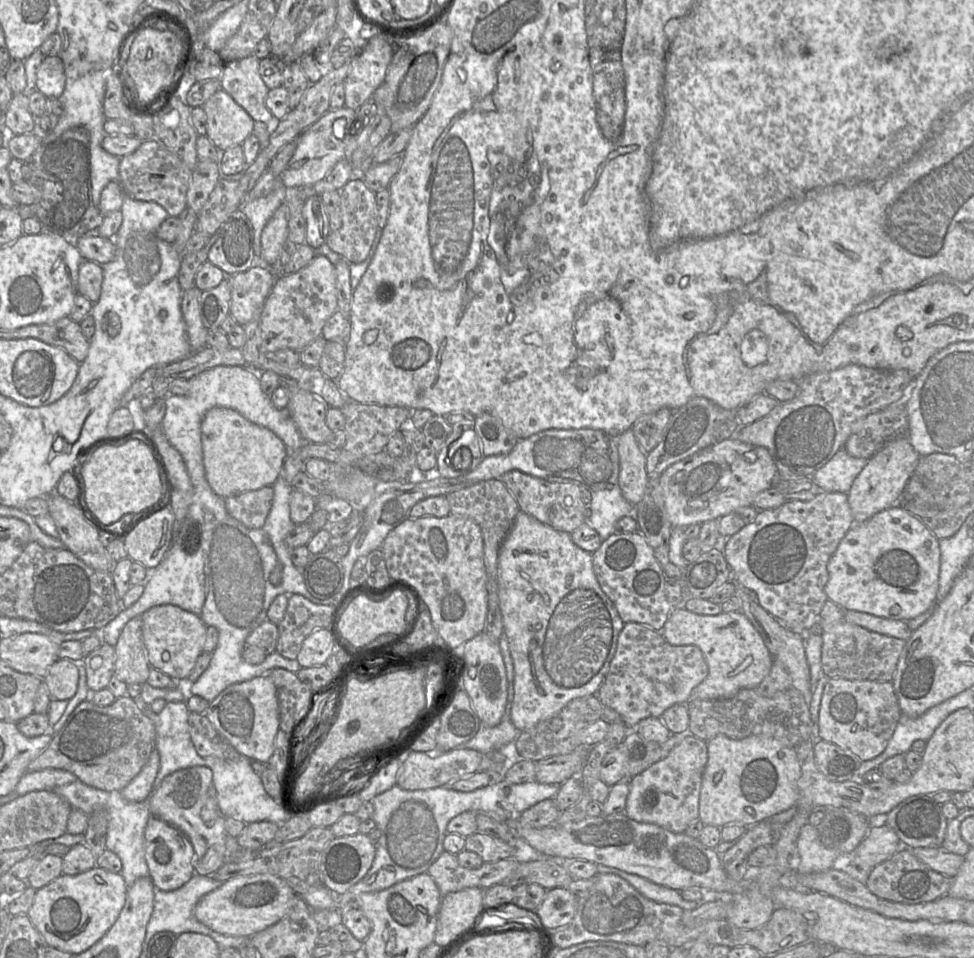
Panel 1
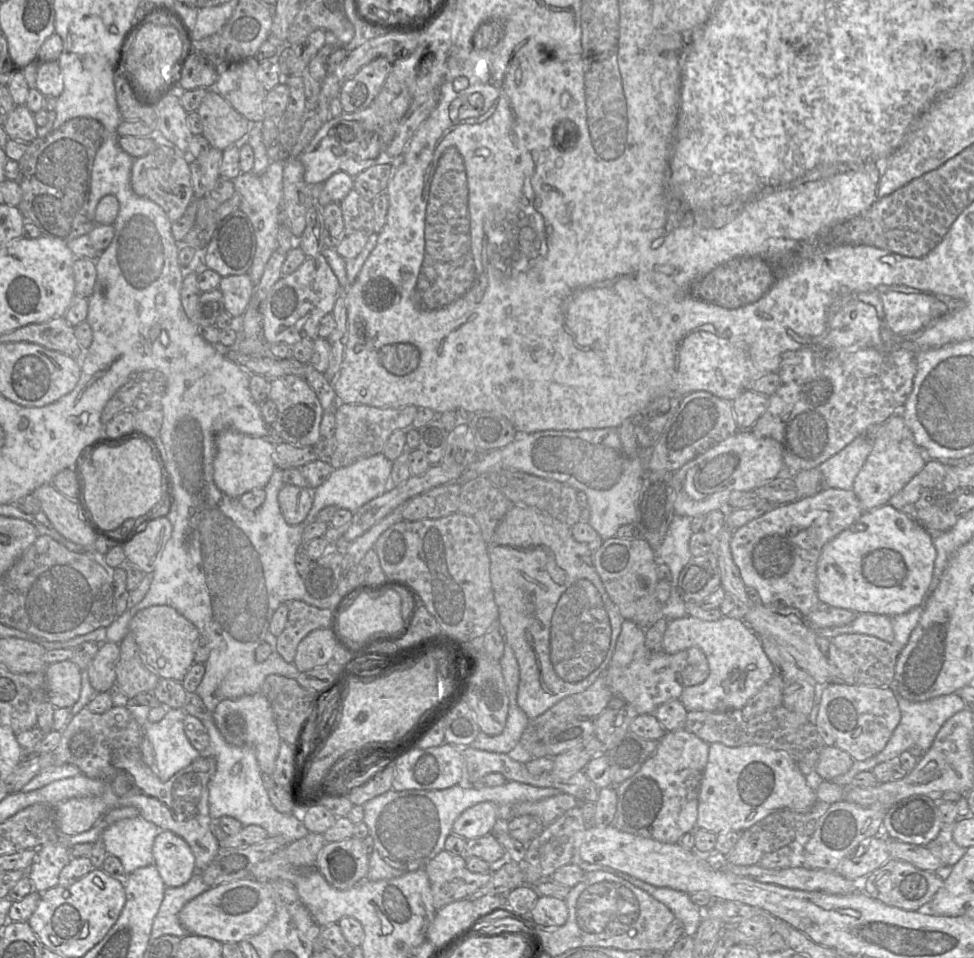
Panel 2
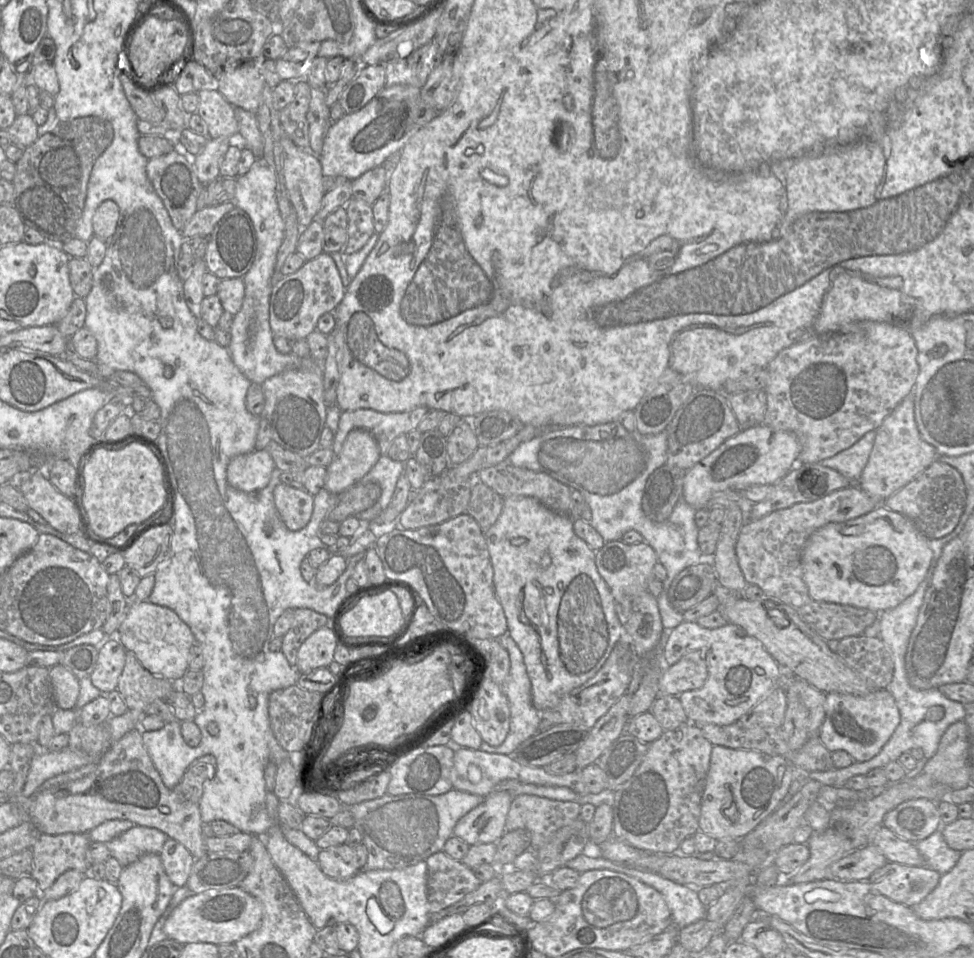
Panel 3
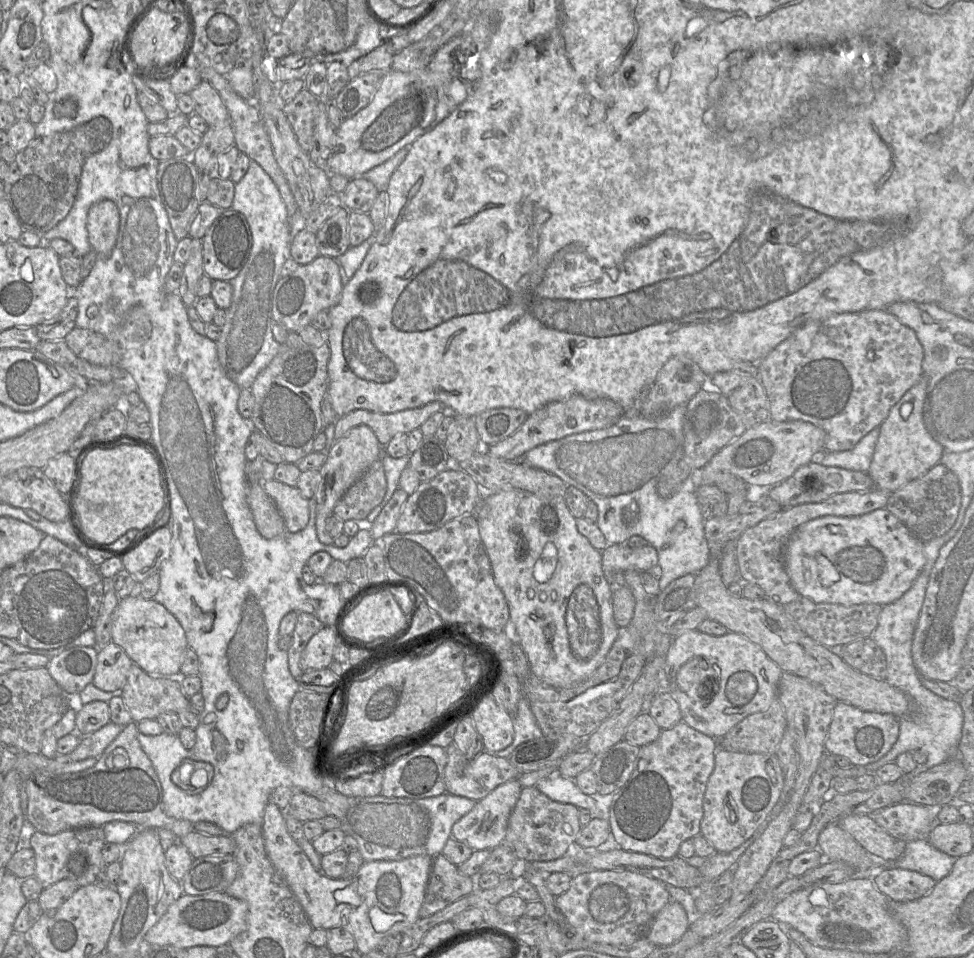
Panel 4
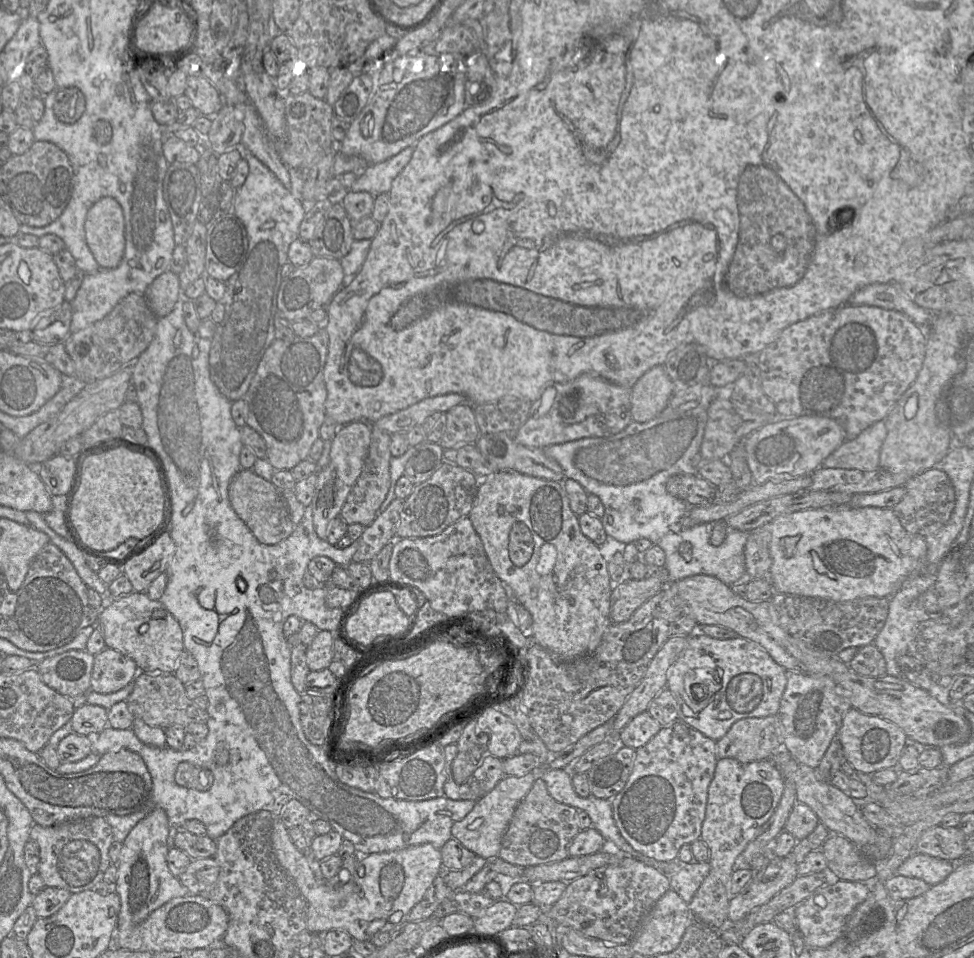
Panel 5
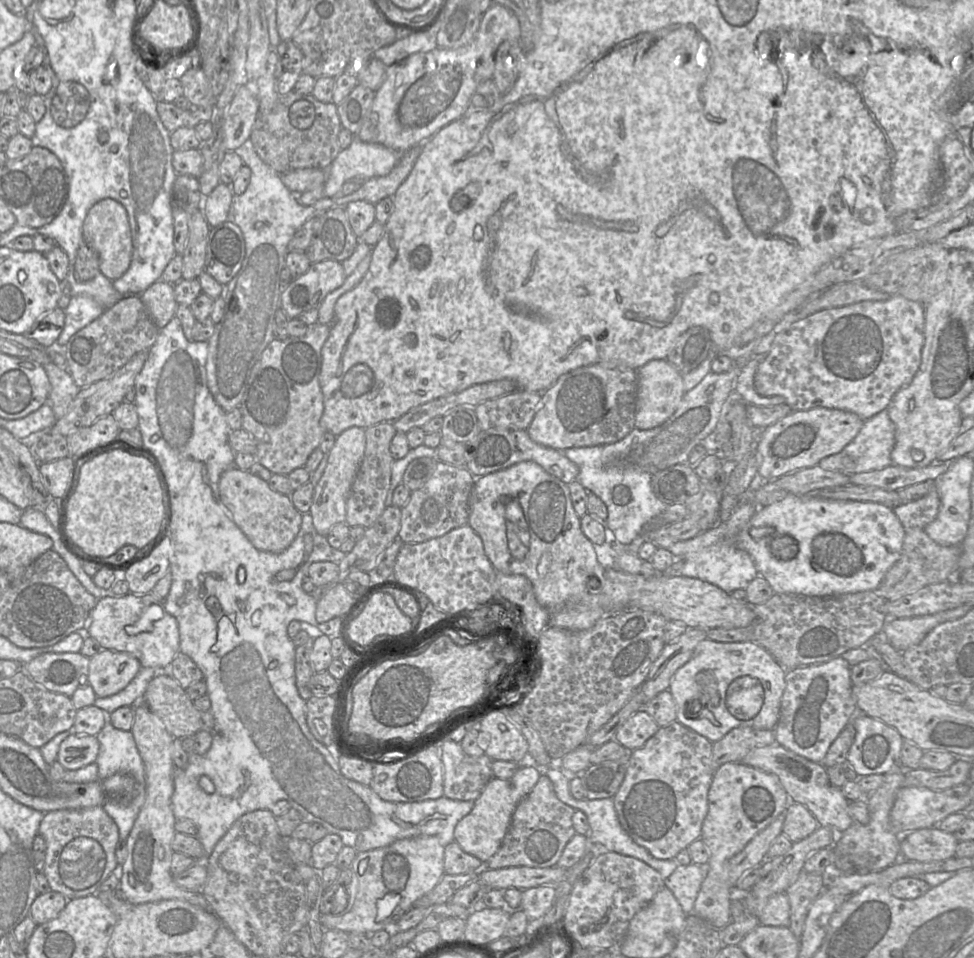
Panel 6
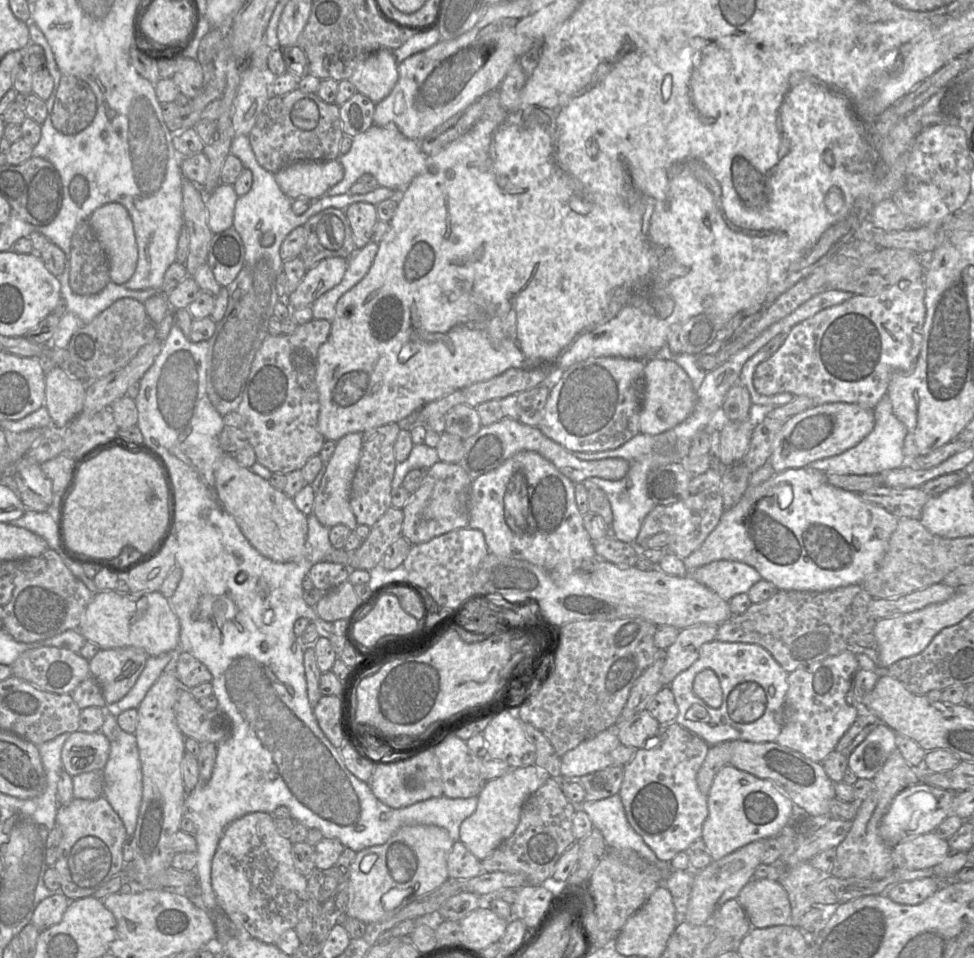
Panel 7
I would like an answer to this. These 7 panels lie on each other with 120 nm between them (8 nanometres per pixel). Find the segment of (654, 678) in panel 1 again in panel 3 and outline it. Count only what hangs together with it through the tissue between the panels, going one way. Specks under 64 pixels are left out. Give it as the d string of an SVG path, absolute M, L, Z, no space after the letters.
M700 650L689 651L679 661L666 666L659 679L659 695L678 696L701 688L708 677L704 654Z

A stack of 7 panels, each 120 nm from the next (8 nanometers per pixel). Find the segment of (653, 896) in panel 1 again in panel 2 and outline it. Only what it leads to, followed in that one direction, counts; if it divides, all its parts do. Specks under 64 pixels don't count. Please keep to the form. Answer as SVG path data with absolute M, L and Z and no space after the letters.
M577 856L573 857L571 862L578 865L585 873L605 871L621 877L634 886L646 891L656 900L666 905L674 914L675 919L682 922L685 935L694 937L701 920L704 918L703 909L706 909L707 907L700 907L694 904L690 899L690 895L686 892L668 887L656 887L609 866L588 863Z

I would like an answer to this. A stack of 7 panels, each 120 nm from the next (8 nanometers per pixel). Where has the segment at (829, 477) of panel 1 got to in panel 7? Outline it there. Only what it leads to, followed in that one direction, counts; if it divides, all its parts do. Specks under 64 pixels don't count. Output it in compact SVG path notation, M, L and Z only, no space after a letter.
M887 394L879 400L873 412L874 428L861 442L841 454L814 461L808 465L808 468L817 469L824 474L876 475L903 466L907 462L903 453L907 430L894 414Z

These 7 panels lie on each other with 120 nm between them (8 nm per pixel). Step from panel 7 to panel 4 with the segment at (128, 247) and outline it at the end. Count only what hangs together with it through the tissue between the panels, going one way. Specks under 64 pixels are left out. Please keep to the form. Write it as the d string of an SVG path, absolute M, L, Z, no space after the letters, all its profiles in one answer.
M103 199L92 205L88 211L87 231L92 250L98 256L109 256L115 247L120 226L117 205Z

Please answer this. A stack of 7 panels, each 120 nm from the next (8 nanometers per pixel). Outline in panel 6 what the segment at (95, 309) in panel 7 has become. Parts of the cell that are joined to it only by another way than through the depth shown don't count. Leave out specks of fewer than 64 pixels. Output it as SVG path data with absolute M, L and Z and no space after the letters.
M68 265L68 273L65 279L71 286L72 296L87 295L94 299L105 310L124 298L124 296L113 287L112 281L101 272L91 280L81 281L77 278L76 271L73 272L73 265Z

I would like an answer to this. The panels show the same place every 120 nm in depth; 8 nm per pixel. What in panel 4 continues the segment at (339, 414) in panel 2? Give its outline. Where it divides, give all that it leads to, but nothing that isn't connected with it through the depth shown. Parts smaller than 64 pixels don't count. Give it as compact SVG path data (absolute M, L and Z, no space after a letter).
M434 401L418 408L389 414L357 409L339 417L335 422L335 443L351 428L367 425L385 448L394 436L402 433L408 434L412 430L420 428L432 414L442 411L444 407L443 403Z

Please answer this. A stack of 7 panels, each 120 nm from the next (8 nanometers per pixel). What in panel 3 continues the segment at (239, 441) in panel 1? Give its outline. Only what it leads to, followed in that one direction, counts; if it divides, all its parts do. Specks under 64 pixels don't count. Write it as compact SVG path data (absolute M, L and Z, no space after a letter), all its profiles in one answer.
M265 449L254 450L234 457L227 466L227 482L247 494L257 494L264 489L275 469L275 463Z

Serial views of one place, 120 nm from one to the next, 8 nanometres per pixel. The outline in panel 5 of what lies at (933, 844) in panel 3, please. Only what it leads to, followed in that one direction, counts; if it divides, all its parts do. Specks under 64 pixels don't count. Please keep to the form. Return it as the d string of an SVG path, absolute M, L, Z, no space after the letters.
M914 852L900 865L897 874L919 878L933 886L944 881L954 868L954 864L950 861Z

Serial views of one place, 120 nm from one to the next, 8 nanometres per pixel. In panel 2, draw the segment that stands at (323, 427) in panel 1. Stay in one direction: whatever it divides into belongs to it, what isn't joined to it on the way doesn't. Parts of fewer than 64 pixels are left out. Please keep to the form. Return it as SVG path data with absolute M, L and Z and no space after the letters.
M283 376L270 381L269 399L277 408L278 417L272 426L272 434L278 442L297 447L314 446L320 439L320 424L324 409L314 390L302 377Z

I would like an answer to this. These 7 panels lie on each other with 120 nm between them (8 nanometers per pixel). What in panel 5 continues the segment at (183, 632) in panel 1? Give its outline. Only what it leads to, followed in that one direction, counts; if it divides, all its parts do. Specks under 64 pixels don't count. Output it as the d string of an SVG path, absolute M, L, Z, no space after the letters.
M146 592L110 599L101 610L100 626L106 647L119 651L132 659L139 672L173 673L184 649L183 632L176 618L161 603L150 599Z

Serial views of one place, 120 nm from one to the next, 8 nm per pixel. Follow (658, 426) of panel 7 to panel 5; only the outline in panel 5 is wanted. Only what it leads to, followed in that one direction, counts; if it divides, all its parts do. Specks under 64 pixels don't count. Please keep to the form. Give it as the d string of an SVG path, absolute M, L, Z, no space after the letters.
M663 365L648 370L631 388L631 414L635 422L657 417L673 396L673 384Z

